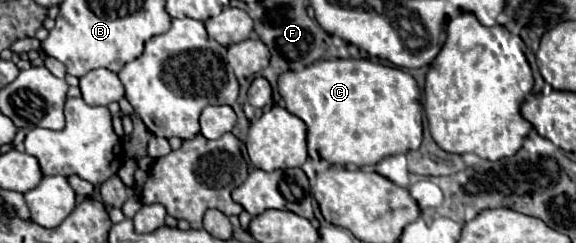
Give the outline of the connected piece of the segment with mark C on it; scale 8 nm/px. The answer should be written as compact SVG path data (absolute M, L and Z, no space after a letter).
M329 59L317 61L303 71L285 71L279 77L279 95L287 103L287 111L307 125L307 135L317 139L319 155L331 165L375 165L377 161L415 151L421 145L421 103L415 79L397 67L373 63L369 59Z

